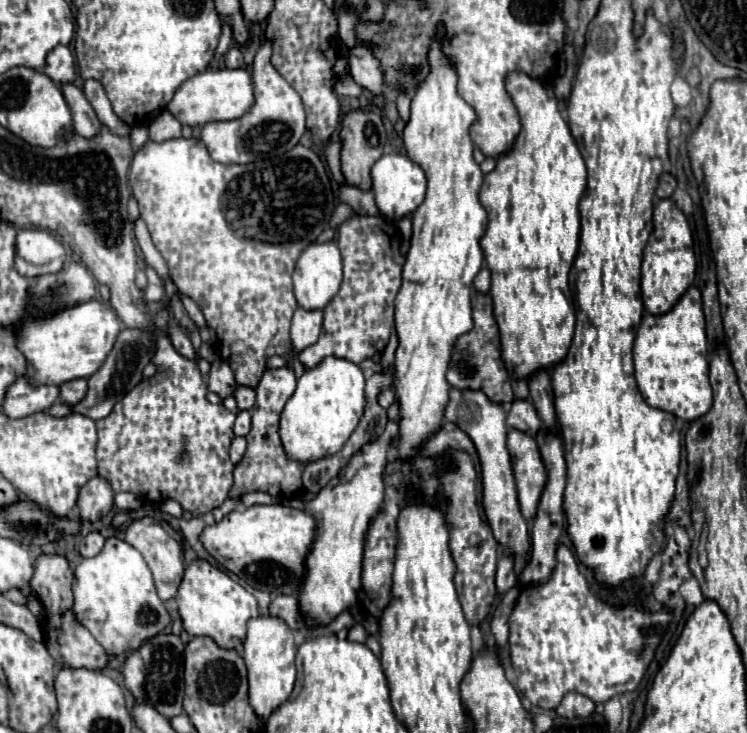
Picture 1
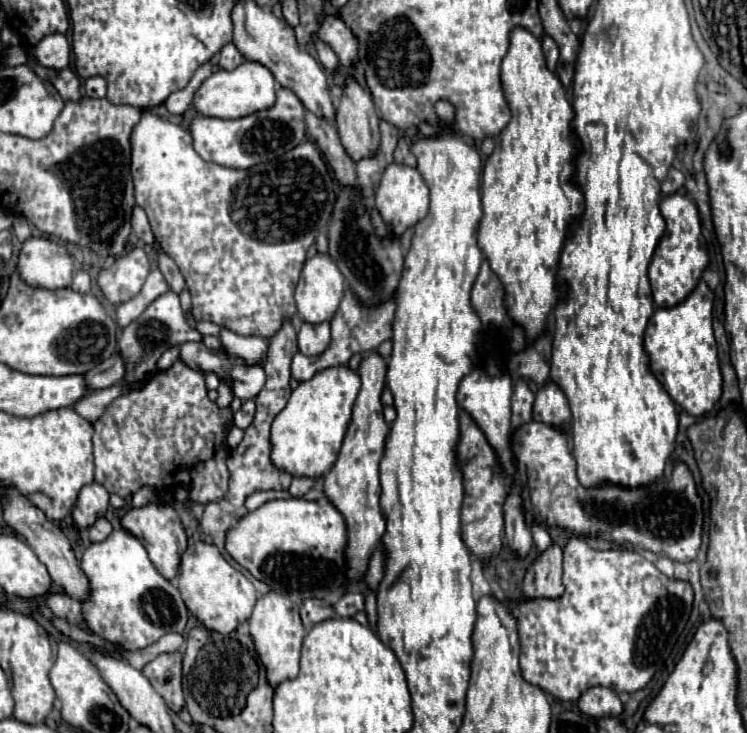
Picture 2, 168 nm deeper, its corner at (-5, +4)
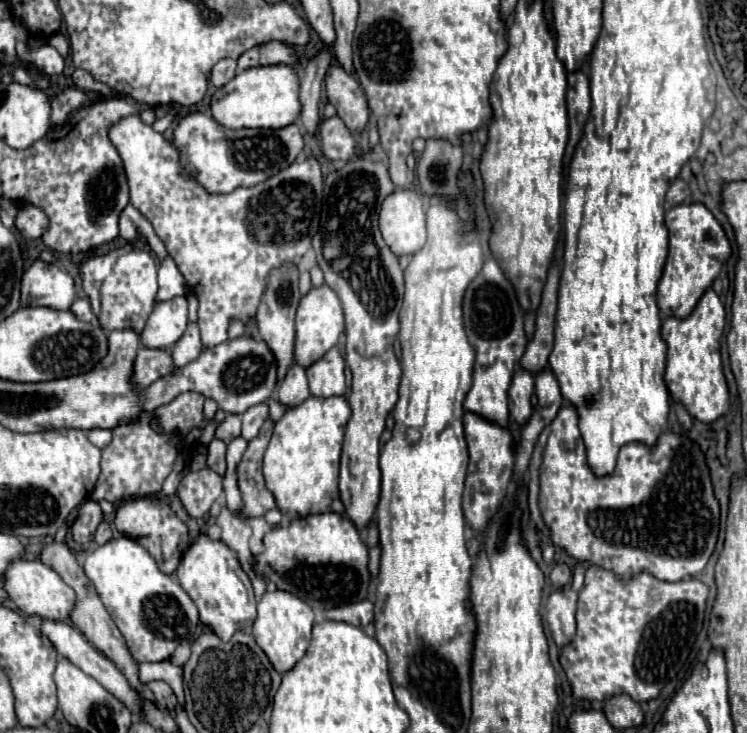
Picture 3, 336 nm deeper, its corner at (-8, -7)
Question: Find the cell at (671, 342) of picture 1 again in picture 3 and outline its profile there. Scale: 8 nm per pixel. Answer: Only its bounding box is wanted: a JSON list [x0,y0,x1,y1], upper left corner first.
[662,289,730,423]

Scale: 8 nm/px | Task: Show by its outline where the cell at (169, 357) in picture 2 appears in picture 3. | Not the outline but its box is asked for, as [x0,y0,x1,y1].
[170,323,202,367]

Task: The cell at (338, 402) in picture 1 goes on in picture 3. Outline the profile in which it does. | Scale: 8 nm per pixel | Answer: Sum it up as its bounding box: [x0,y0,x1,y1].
[264,395,352,517]

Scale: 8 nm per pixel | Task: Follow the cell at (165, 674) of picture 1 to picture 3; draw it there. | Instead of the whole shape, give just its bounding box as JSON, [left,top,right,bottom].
[148,681,176,713]

